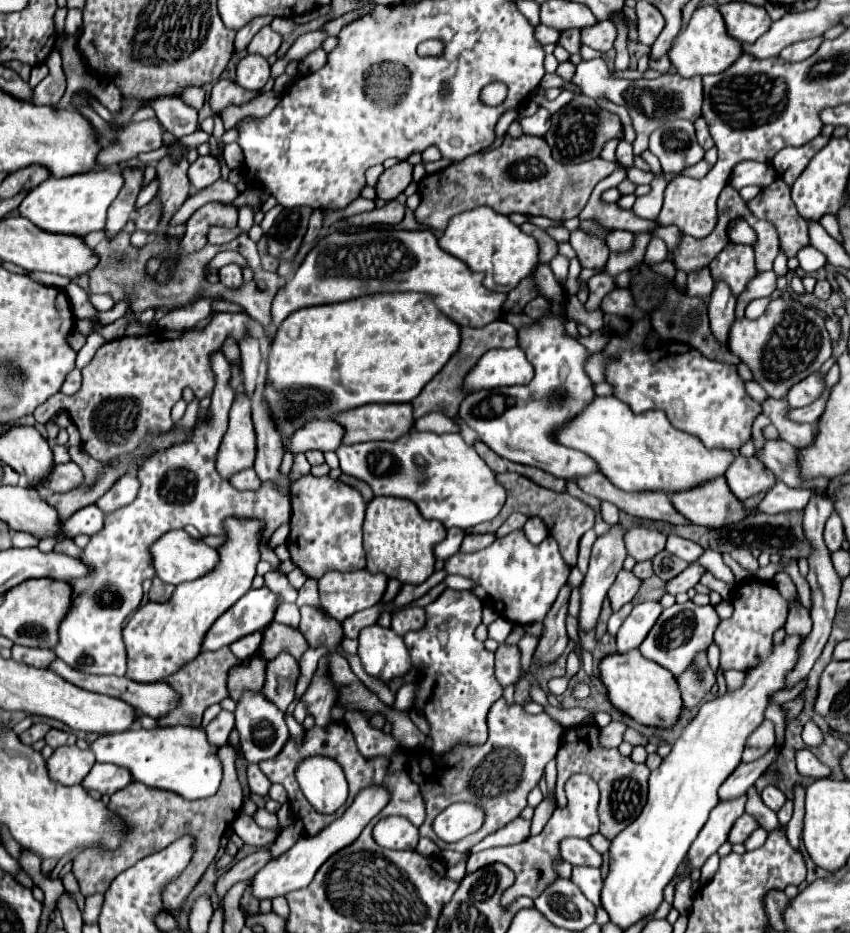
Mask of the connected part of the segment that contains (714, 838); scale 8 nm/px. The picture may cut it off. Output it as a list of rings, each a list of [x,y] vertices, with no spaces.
[[[740,796],[734,800],[722,800],[710,812],[706,826],[700,830],[694,846],[690,846],[690,868],[700,868],[716,850],[728,840],[728,832],[732,830],[734,822],[744,814],[748,796]]]

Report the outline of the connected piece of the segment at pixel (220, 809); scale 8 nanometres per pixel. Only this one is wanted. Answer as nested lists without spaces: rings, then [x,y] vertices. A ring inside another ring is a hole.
[[[226,744],[219,748],[218,756],[223,768],[222,784],[220,784],[220,790],[210,798],[204,798],[198,802],[186,802],[184,798],[178,798],[178,794],[170,794],[168,790],[150,790],[148,786],[142,786],[142,782],[132,782],[130,786],[126,786],[110,796],[108,810],[118,814],[126,822],[130,834],[126,834],[126,838],[120,842],[120,846],[116,850],[102,850],[94,844],[74,858],[72,872],[78,880],[80,892],[84,896],[90,896],[96,892],[106,892],[110,888],[110,882],[120,872],[134,866],[134,862],[138,862],[158,850],[164,850],[166,846],[170,846],[172,842],[176,842],[178,838],[188,834],[194,838],[194,848],[196,848],[194,856],[192,856],[190,864],[186,866],[186,870],[178,878],[174,878],[162,892],[162,904],[166,906],[164,908],[166,912],[174,912],[182,904],[182,900],[188,896],[188,892],[200,880],[204,870],[214,862],[216,852],[220,848],[222,834],[226,832],[226,828],[230,826],[230,822],[238,816],[238,812],[242,808],[242,788],[240,788],[236,768],[234,768],[234,760],[236,760],[234,749]]]

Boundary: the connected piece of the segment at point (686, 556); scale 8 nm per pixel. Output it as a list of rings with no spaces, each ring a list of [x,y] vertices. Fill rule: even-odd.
[[[670,534],[668,536],[668,542],[666,542],[666,550],[686,562],[694,562],[698,560],[702,554],[704,554],[704,548],[698,546],[696,542],[692,540],[686,540],[686,538],[680,538],[676,534]]]

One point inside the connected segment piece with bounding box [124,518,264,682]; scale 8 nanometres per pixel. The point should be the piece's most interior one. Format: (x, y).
(160, 638)

